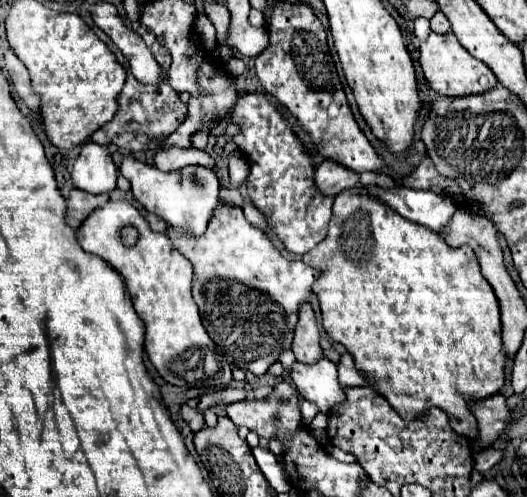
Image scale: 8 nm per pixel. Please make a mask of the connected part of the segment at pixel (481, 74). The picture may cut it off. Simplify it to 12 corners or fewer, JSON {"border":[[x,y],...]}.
{"border":[[431,33],[419,63],[443,97],[479,95],[497,85],[485,63],[453,33]]}

